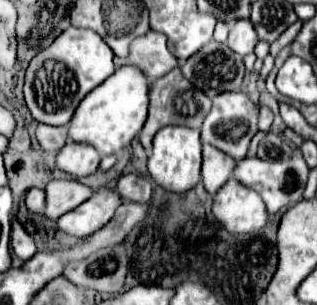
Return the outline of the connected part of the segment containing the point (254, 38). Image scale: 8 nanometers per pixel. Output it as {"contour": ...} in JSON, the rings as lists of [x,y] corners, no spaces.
{"contour":[[[238,19],[232,23],[230,35],[228,35],[228,45],[240,55],[246,55],[254,51],[254,45],[258,43],[258,35],[254,31],[254,25],[250,19]]]}

